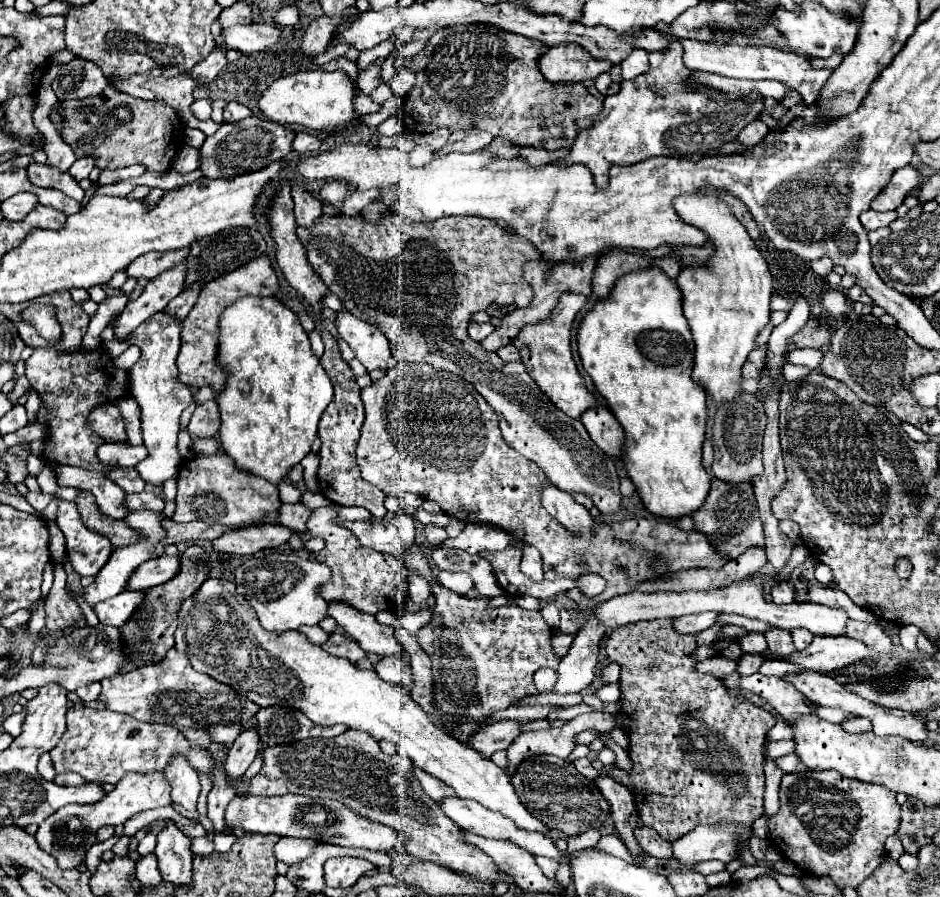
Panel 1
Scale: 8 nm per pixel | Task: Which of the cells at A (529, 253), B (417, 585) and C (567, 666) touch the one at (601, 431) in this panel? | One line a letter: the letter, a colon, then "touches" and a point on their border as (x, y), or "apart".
A: touches (593, 440)
B: apart
C: apart

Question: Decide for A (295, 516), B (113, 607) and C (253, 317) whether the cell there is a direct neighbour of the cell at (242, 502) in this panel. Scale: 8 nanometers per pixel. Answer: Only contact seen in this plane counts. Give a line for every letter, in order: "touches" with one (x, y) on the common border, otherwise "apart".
A: touches (276, 512)
B: apart
C: touches (242, 471)

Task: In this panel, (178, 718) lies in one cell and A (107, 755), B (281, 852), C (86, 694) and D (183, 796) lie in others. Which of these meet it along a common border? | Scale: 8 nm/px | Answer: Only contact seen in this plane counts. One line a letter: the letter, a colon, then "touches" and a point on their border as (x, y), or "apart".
A: touches (135, 717)
B: apart
C: touches (100, 690)
D: apart

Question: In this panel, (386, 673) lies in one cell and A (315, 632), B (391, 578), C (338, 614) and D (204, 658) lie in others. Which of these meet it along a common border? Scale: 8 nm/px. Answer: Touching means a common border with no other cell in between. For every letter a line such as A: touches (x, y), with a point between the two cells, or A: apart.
A: apart
B: apart
C: touches (390, 655)
D: touches (389, 681)

